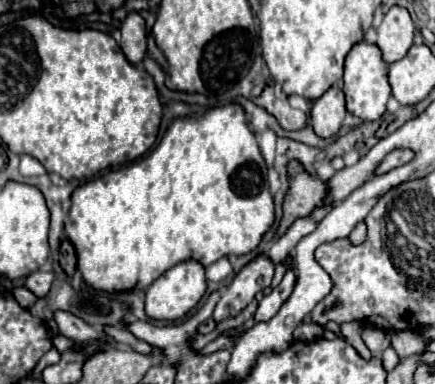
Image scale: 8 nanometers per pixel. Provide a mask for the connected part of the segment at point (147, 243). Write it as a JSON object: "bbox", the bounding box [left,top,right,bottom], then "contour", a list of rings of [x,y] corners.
{"bbox":[67,104,273,292],"contour":[[[227,104],[211,108],[201,116],[175,118],[161,142],[143,158],[77,186],[71,194],[67,234],[77,250],[77,268],[83,280],[93,288],[115,292],[131,290],[137,284],[143,290],[167,268],[189,258],[209,266],[221,256],[249,254],[257,248],[273,220],[267,164],[249,130],[243,108]]]}

